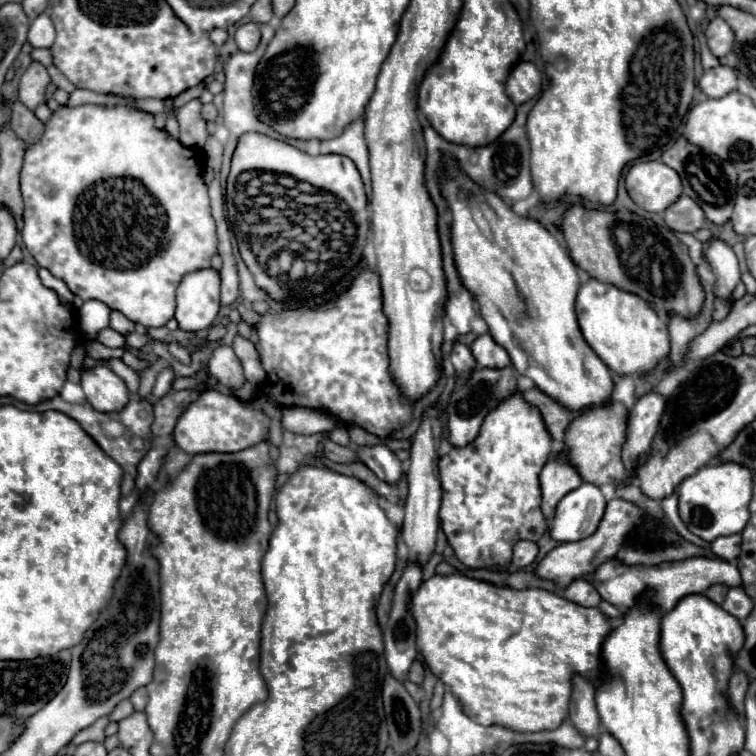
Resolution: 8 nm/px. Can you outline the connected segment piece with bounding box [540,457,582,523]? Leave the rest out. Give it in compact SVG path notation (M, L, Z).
M554 457L544 465L544 469L540 473L540 489L542 489L540 507L542 507L542 513L548 523L554 519L558 501L568 491L574 491L576 487L580 487L580 483L582 483L582 479L580 479L578 471L572 465L568 465L566 461L562 461L562 457Z

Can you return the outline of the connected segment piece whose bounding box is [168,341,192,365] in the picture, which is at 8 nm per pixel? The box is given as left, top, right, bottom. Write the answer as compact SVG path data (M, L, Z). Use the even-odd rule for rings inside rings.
M172 341L172 343L168 343L168 351L170 351L170 355L174 357L174 359L178 359L180 363L190 363L192 361L192 357L190 357L190 353L178 343L178 341Z

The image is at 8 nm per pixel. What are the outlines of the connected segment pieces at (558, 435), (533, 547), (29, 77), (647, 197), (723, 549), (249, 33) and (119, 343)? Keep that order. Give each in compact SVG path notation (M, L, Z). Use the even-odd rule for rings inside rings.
M530 389L524 391L524 401L530 403L532 407L536 407L542 415L542 421L546 425L546 431L550 433L554 443L562 443L564 439L564 427L568 427L568 423L572 419L576 419L582 411L568 411L564 407L560 407L554 399L550 399L548 395L544 395L540 389Z
M518 541L514 545L514 557L512 557L512 565L518 569L530 567L534 563L538 555L538 545L534 541Z
M32 61L30 67L20 77L20 101L34 111L40 103L44 103L48 85L50 85L50 75L46 67L38 61Z
M660 161L632 165L626 173L626 189L638 207L654 213L668 209L682 195L680 177Z
M740 533L728 535L728 537L718 537L712 541L712 551L722 557L724 561L734 561L740 555Z
M244 23L236 29L236 45L240 51L254 51L256 43L260 43L260 27L258 23Z
M106 327L106 329L100 331L97 340L104 345L108 345L108 347L124 347L126 345L124 335L120 335L118 331L114 331L110 327Z

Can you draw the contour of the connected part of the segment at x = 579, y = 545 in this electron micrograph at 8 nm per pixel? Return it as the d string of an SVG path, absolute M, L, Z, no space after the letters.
M612 499L606 505L604 517L598 525L598 529L594 531L594 535L580 539L580 541L570 541L570 543L560 543L558 547L554 547L538 565L536 565L536 575L540 575L540 579L552 581L556 585L556 589L566 589L572 581L592 573L600 563L604 563L604 559L610 559L616 555L616 551L620 549L620 543L624 541L624 535L628 533L628 527L632 527L632 523L636 523L636 515L640 515L640 509L624 499Z

